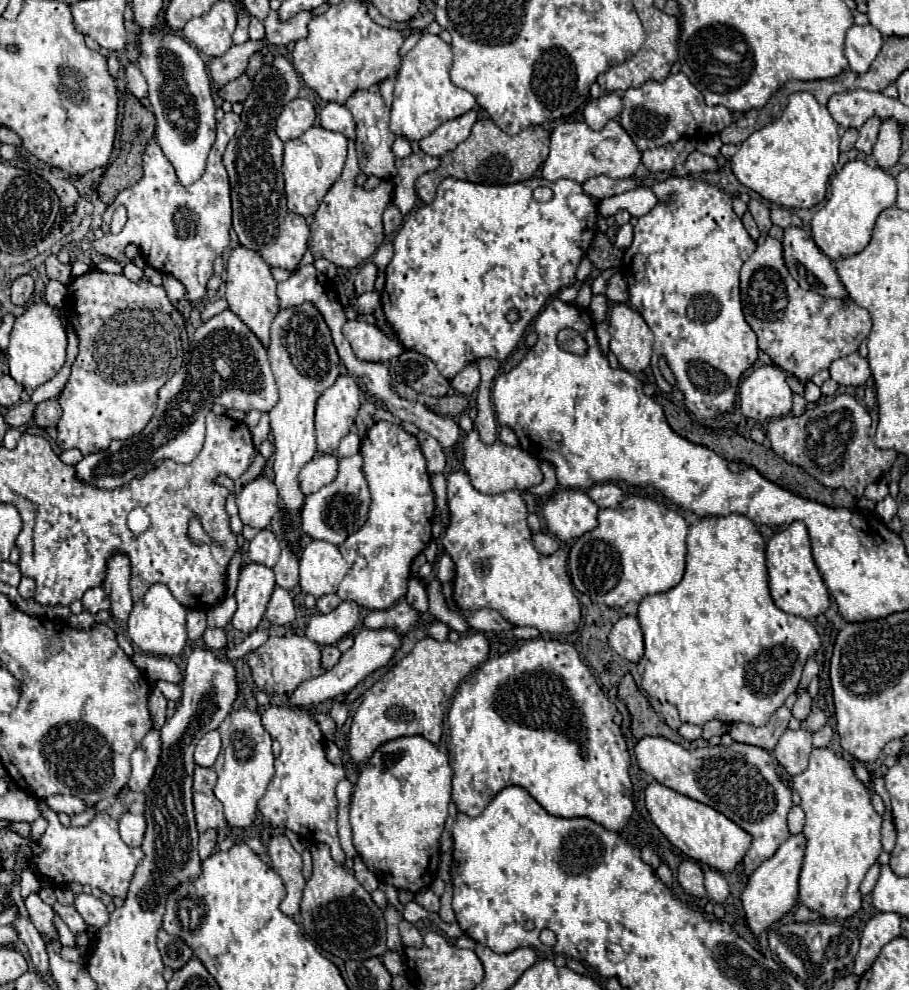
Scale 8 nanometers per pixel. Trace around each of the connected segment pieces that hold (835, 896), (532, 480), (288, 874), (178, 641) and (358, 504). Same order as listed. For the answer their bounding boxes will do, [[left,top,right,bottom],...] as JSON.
[[792,748,882,920],[462,425,542,494],[268,836,304,918],[128,584,188,656],[300,454,370,546]]

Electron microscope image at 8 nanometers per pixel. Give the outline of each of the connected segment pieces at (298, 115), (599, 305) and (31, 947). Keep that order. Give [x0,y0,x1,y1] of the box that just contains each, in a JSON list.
[[276,98,316,142],[590,296,608,322],[10,914,48,974]]

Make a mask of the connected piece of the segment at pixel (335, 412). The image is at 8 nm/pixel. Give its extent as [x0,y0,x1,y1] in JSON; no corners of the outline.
[316,376,360,454]

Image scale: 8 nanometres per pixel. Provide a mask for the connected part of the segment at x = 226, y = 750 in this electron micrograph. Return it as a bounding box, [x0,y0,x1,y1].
[214,708,274,826]

